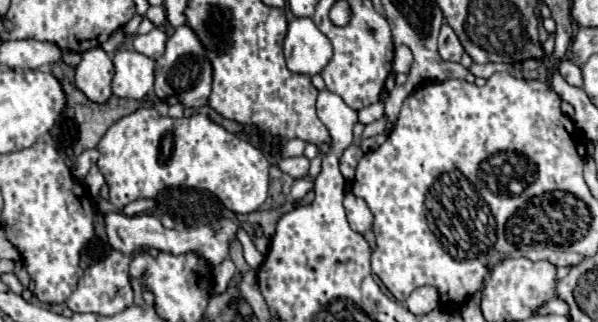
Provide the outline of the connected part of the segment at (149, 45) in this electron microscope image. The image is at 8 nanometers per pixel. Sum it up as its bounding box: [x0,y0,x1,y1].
[134,28,168,60]

